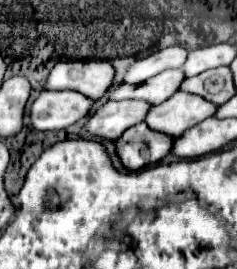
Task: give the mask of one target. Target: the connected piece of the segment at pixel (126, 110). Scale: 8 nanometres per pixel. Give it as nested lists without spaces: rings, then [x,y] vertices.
[[[142,100],[106,102],[92,116],[88,116],[84,130],[88,136],[116,140],[126,128],[142,122],[146,112],[148,104]]]

